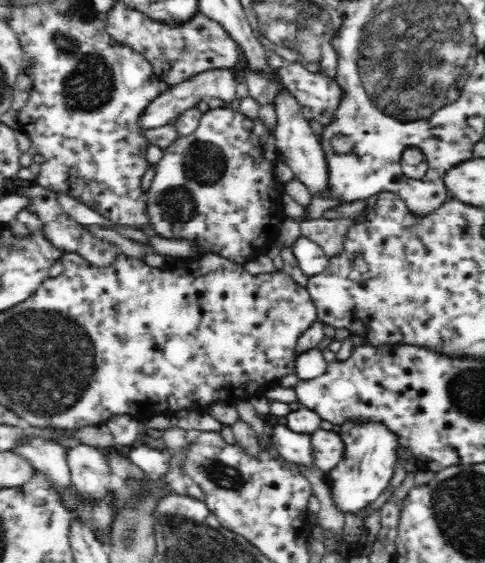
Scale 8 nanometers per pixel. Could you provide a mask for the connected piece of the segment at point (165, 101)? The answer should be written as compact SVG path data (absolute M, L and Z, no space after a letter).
M213 67L198 72L177 84L170 84L168 89L160 92L159 96L156 96L151 105L145 109L142 124L148 129L166 126L181 118L187 110L198 107L201 102L205 103L205 100L221 100L224 104L231 103L236 98L236 86L237 74L234 68Z

